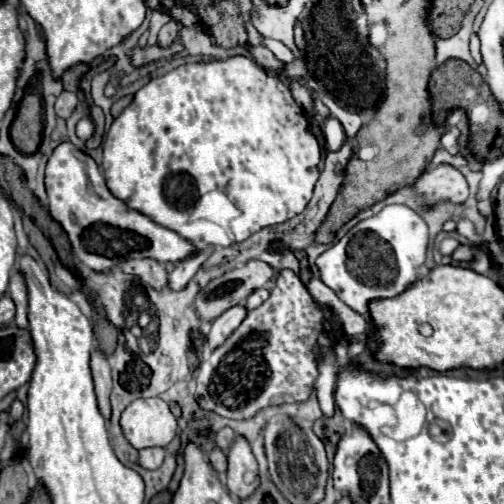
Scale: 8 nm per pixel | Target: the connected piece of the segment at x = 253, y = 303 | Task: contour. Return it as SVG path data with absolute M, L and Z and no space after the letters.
M258 288L252 296L248 296L248 300L244 302L244 308L246 308L246 310L254 310L254 308L258 308L268 296L270 296L270 292L268 292L266 288Z

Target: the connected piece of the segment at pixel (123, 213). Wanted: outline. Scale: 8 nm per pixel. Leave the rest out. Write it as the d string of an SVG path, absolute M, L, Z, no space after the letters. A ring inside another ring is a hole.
M68 140L58 144L48 158L46 194L50 216L68 234L74 262L80 262L94 272L108 272L132 258L152 258L164 264L182 260L194 252L194 246L176 232L154 224L144 214L128 208L122 200L116 200L106 188L96 162Z

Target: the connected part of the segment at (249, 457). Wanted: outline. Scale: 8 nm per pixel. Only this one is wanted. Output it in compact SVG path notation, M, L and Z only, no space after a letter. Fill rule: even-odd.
M236 436L232 446L226 450L228 470L226 470L226 486L240 500L248 498L260 484L258 462L254 458L252 446L244 436Z

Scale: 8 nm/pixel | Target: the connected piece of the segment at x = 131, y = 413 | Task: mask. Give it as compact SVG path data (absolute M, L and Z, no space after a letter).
M160 398L134 400L122 412L120 424L130 444L138 450L148 446L168 446L178 428L174 414Z

